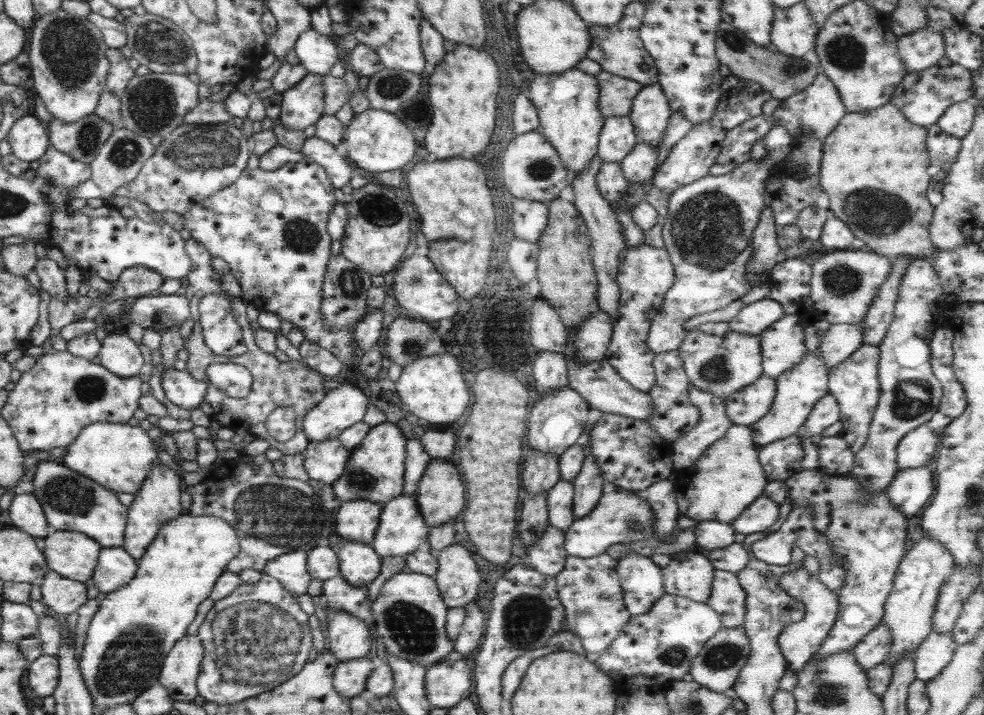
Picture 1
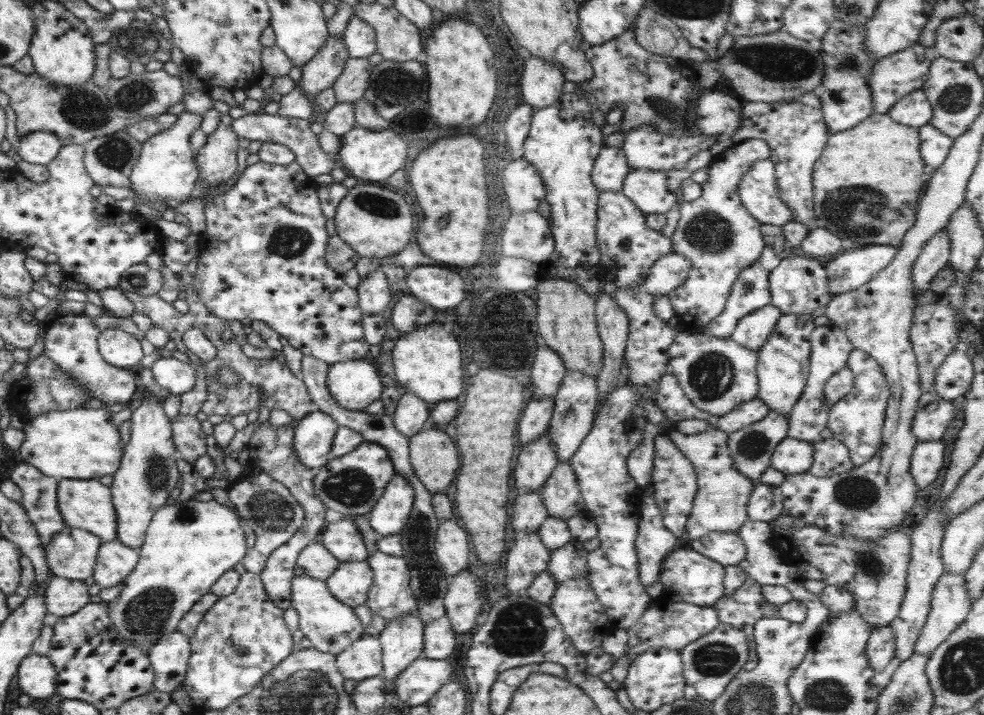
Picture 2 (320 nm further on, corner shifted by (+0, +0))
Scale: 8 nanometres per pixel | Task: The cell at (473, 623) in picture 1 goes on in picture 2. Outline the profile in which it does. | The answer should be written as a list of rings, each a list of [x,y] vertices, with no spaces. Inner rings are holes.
[[[460,570],[448,578],[444,594],[444,615],[450,620],[456,634],[464,634],[476,628],[475,618],[480,612],[481,580],[467,570]]]

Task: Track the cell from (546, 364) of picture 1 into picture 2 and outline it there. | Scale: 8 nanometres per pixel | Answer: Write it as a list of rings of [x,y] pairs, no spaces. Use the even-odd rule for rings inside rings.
[[[553,396],[537,397],[526,403],[517,422],[515,452],[520,452],[526,444],[546,432],[552,415],[553,399]]]

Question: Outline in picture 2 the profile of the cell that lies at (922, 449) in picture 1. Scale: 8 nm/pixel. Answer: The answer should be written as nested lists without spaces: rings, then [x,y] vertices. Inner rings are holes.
[[[934,392],[923,393],[917,401],[911,421],[911,432],[917,441],[939,440],[945,428],[950,426],[956,410],[949,401],[940,399]]]

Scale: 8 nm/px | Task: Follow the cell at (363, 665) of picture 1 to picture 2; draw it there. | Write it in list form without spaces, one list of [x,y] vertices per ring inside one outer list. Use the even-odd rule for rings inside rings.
[[[363,632],[334,655],[336,669],[344,680],[360,681],[382,674],[381,647],[375,635]]]

